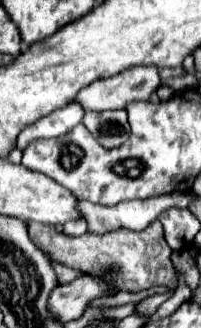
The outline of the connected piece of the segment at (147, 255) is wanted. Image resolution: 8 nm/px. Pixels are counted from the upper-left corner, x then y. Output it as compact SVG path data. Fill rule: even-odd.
M154 221L140 233L120 229L120 231L100 235L100 241L98 241L98 235L90 235L90 233L84 233L80 237L68 237L64 233L58 233L52 225L44 225L44 223L28 223L28 233L30 233L30 239L36 243L36 247L46 251L46 255L54 263L60 261L76 269L78 273L88 273L88 275L96 273L104 277L108 283L118 285L122 291L140 293L160 285L174 291L178 287L178 273L172 267L170 247L164 241L160 221ZM102 239L108 239L108 243L104 243Z

